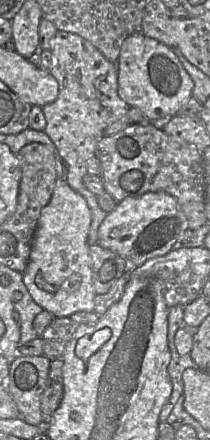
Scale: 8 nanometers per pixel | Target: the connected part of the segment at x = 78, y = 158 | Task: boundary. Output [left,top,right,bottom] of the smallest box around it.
[42,30,130,246]

